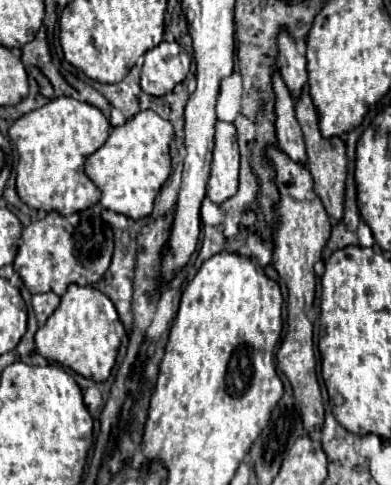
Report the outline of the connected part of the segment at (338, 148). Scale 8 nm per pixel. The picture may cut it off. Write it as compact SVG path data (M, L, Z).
M303 90L299 94L299 98L295 100L295 114L297 120L301 124L303 130L303 138L305 138L305 146L307 146L307 168L315 180L315 192L321 198L327 214L335 220L341 220L343 216L343 192L345 192L345 176L347 176L347 156L345 156L345 144L339 136L331 136L331 138L323 138L321 130L319 130L319 118L317 118L317 110L313 106L313 100L309 96L307 90Z

